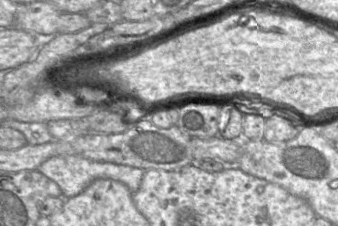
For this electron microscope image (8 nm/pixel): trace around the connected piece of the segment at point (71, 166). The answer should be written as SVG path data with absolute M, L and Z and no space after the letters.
M80 155L53 156L37 170L58 184L64 199L80 194L98 178L120 181L135 193L145 173L142 168L93 161Z

